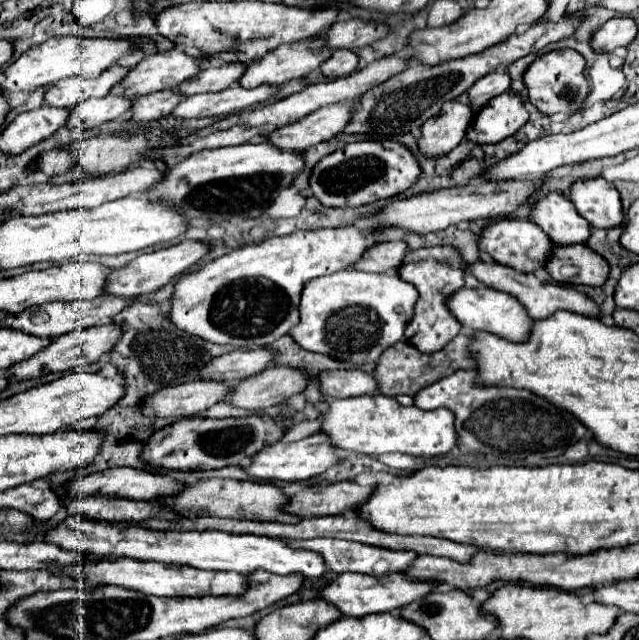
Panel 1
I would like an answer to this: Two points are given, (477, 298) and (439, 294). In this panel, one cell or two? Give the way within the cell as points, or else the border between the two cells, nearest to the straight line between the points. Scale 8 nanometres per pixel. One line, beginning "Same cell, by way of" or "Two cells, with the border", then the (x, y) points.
Two cells, with the border (464, 331), (461, 322), (448, 308), (447, 301), (459, 289), (465, 286)

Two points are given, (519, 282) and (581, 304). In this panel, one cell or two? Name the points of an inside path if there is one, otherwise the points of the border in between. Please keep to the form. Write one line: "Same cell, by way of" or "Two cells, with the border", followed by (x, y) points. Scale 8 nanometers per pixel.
Same cell, by way of (549, 288)

